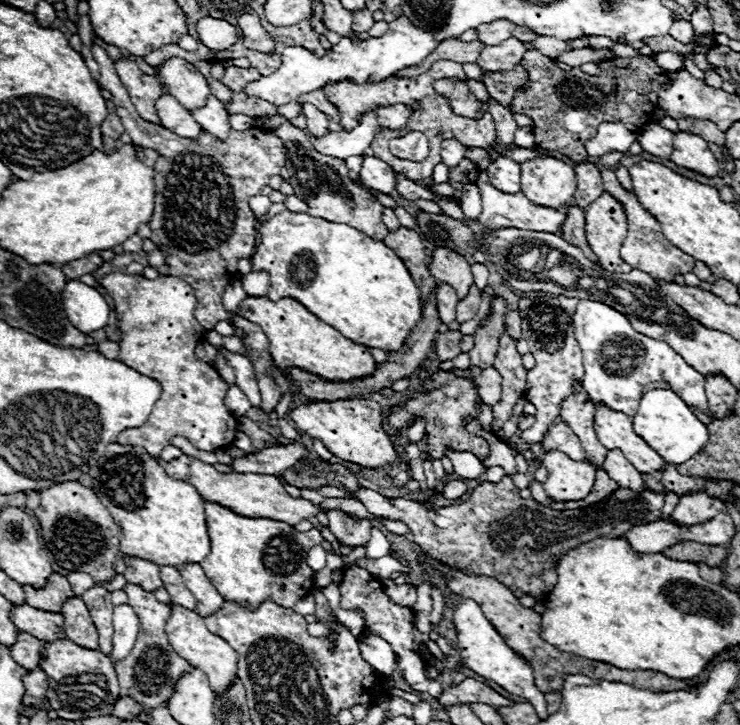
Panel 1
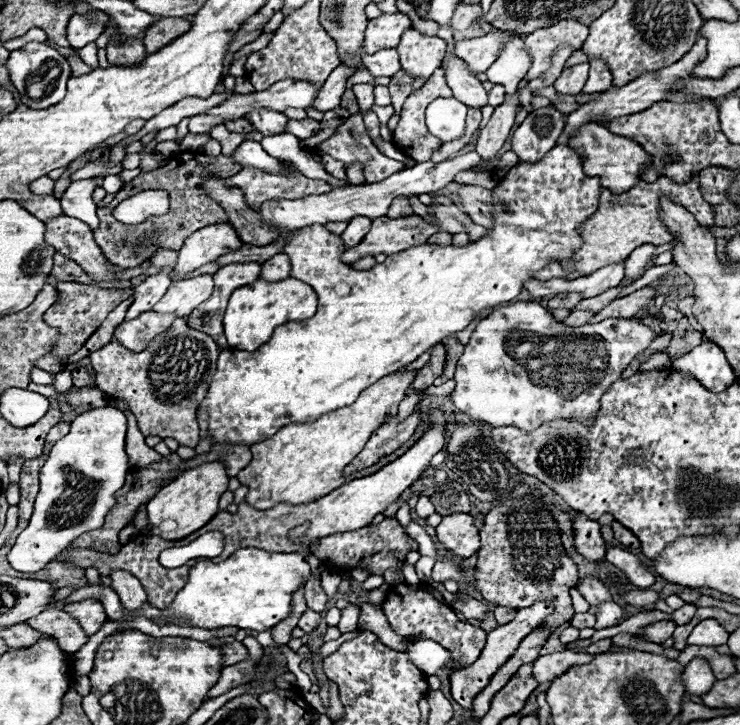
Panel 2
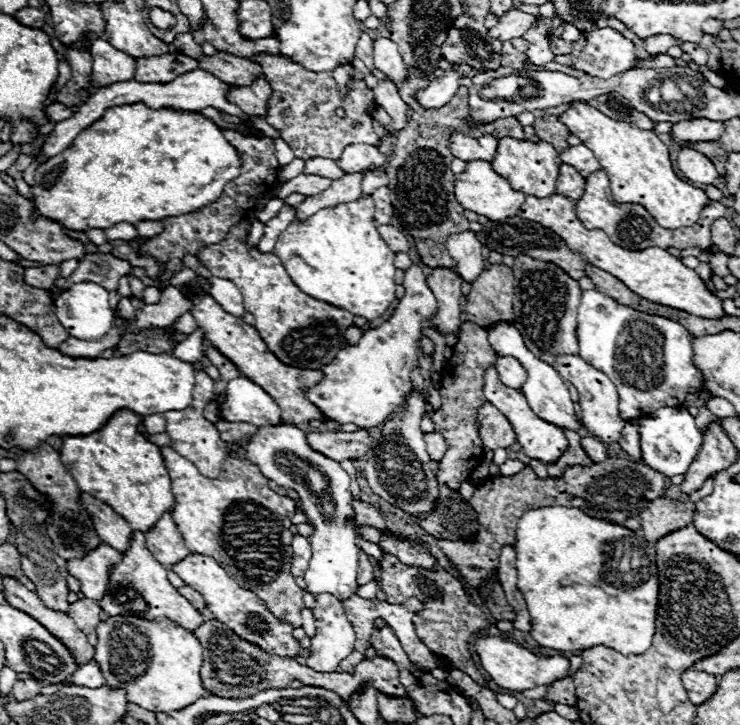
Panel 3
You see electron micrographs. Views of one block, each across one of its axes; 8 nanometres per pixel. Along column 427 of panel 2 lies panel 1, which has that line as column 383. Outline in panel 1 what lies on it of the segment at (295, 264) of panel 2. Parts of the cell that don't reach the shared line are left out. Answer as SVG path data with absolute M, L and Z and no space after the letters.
M284 210L262 228L262 244L252 258L252 268L268 274L268 300L276 302L280 298L294 298L322 322L328 322L344 334L344 338L368 348L380 348L384 352L402 350L412 328L422 318L420 290L396 252L346 224L332 224L304 212Z

